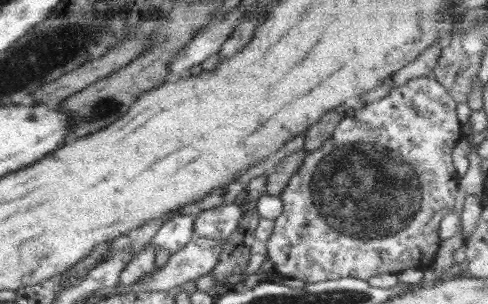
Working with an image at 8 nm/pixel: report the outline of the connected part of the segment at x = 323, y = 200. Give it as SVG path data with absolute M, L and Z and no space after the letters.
M420 76L410 79L405 84L393 88L390 93L362 108L357 108L354 116L342 118L332 138L326 140L314 152L306 152L296 174L292 176L289 184L282 190L280 200L283 210L274 220L273 232L265 242L267 245L267 259L273 262L274 271L301 280L304 283L318 283L338 278L354 278L368 281L376 274L398 274L408 269L424 271L432 267L441 240L439 237L439 224L442 218L454 212L455 199L459 193L459 176L453 166L452 151L457 143L464 137L461 123L456 117L457 102L448 94L448 91L432 76Z

